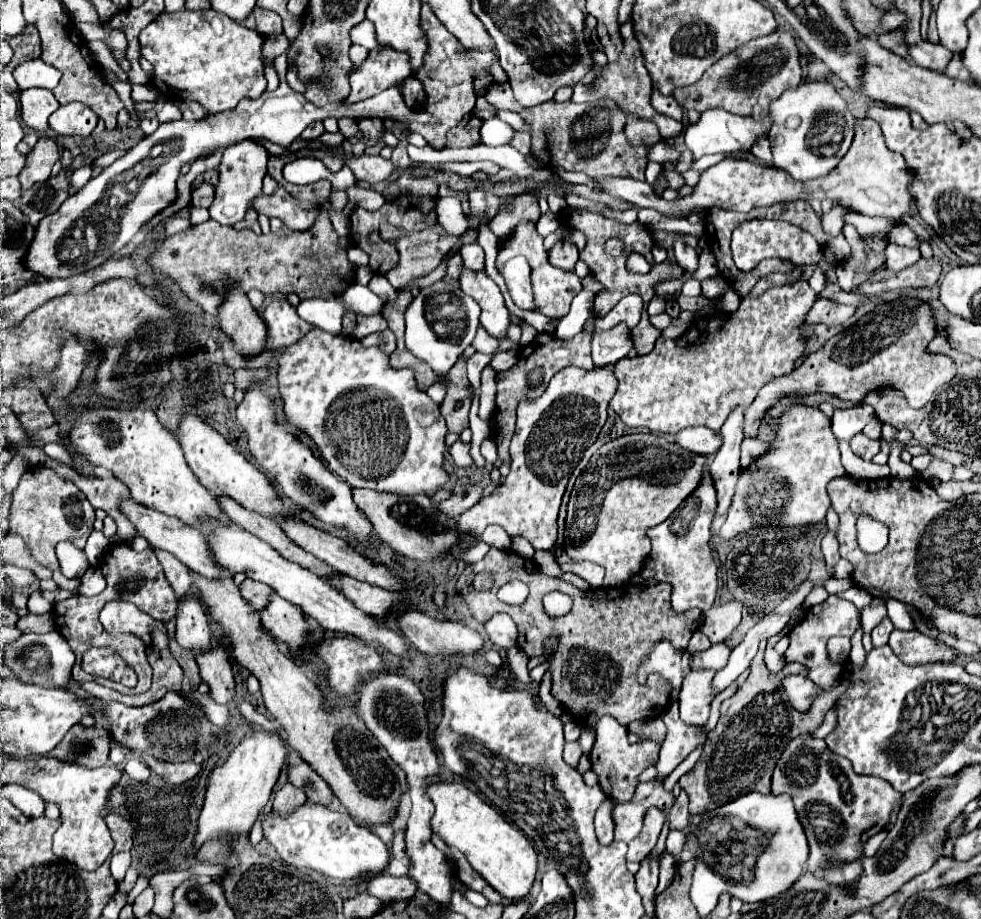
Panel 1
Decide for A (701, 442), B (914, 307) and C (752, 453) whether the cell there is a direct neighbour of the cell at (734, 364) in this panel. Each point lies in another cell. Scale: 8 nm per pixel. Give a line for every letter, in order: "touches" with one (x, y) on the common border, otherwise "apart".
A: touches (696, 426)
B: touches (769, 382)
C: apart

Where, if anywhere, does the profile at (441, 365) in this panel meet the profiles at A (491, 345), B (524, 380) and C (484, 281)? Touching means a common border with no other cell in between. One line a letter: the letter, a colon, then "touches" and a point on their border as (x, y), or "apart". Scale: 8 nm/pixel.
A: touches (475, 336)
B: apart
C: touches (477, 303)

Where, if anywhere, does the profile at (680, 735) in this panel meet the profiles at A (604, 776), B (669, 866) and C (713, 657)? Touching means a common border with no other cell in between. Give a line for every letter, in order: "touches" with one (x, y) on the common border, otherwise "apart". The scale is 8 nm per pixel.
A: touches (658, 753)
B: apart
C: apart

